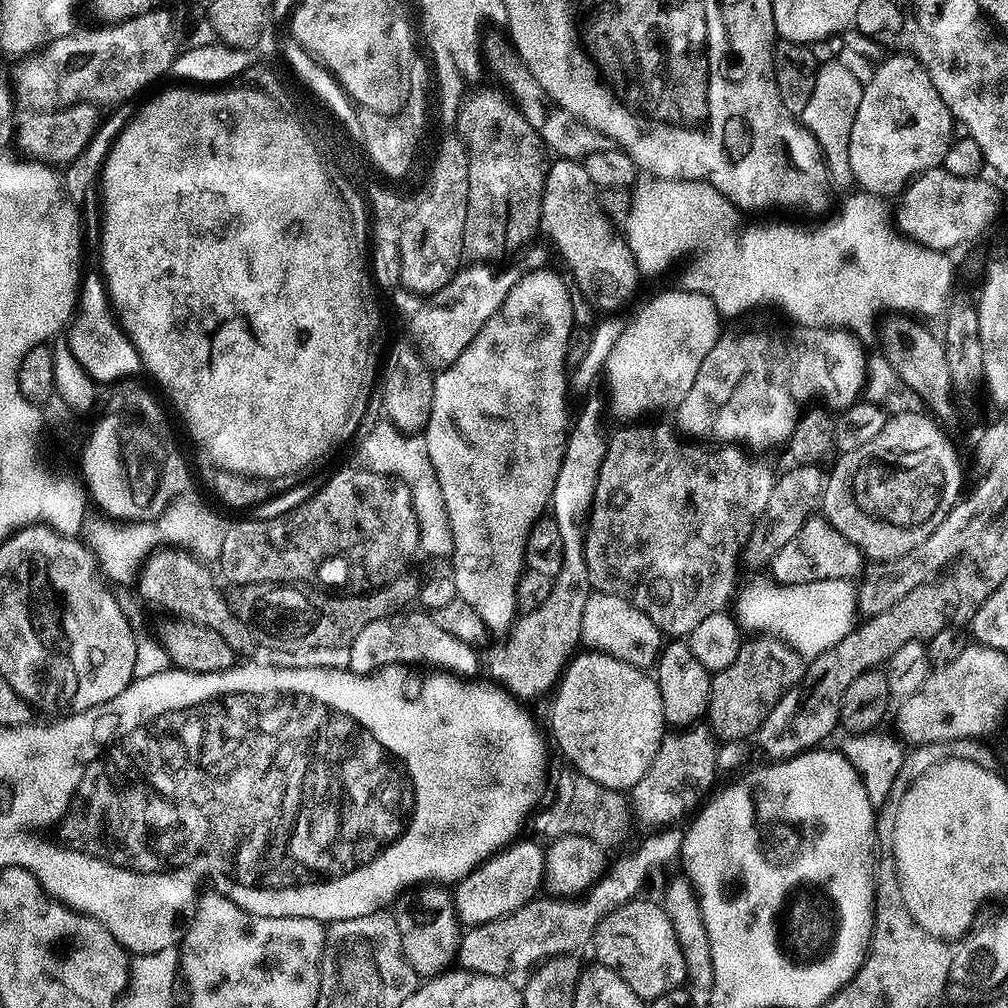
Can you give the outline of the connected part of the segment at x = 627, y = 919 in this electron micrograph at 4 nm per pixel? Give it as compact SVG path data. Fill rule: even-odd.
M644 899L631 900L610 913L596 928L591 947L596 948L595 959L599 963L618 974L640 1000L651 1002L669 995L672 984L685 983L686 964L678 950L678 938L674 938L674 926L670 926L663 907Z

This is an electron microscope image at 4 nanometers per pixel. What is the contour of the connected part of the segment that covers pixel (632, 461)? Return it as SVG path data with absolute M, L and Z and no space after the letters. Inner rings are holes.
M632 422L627 426L620 426L616 433L611 433L608 449L602 458L602 466L598 470L596 489L592 499L592 511L588 513L588 522L584 529L584 554L588 580L593 589L606 594L620 596L628 600L654 626L658 626L661 633L668 638L684 638L708 615L723 612L733 603L738 592L736 584L736 563L742 560L742 549L752 535L758 517L763 513L770 495L769 489L756 480L760 476L760 468L747 456L745 449L740 446L712 446L716 448L704 449L700 442L684 442L676 444L675 436L664 428L651 428L646 422Z

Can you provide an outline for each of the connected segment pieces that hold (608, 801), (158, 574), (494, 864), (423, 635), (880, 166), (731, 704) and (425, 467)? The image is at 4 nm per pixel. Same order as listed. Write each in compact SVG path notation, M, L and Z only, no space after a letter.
M567 770L560 777L555 777L556 793L551 796L544 807L535 813L536 828L548 835L549 841L554 841L560 836L584 835L594 843L601 846L620 844L628 836L628 814L630 804L621 793L612 788L602 786L590 778L580 775L575 770Z
M160 550L155 553L143 565L142 571L138 576L140 584L140 596L148 604L153 604L156 608L165 608L168 612L173 612L173 617L183 618L185 621L201 625L207 629L212 624L212 620L228 620L232 624L232 619L236 616L230 610L227 599L222 595L222 588L216 585L216 580L212 577L212 572L207 563L199 558L193 558L180 550Z
M523 840L496 853L466 878L456 881L452 905L461 925L479 928L481 924L509 916L526 902L537 899L539 892L536 891L541 891L544 880L545 849L532 840Z
M415 611L378 618L378 622L370 622L370 626L360 630L358 638L354 638L354 642L348 645L348 668L361 674L371 674L389 666L413 666L412 664L433 664L433 669L447 670L452 674L468 674L464 672L479 670L480 656L476 653L479 651L473 645L438 630L427 611Z
M892 54L881 59L875 68L876 73L863 85L858 114L854 117L854 126L850 126L850 170L853 181L863 191L881 198L896 198L917 176L943 165L946 150L953 141L954 117L946 102L942 102L938 90L934 90L930 74L926 74L924 67L912 56Z
M756 634L745 639L730 666L712 677L712 697L706 723L720 742L744 742L755 737L766 714L804 677L806 660L775 636Z
M381 422L369 430L368 437L360 444L360 452L364 455L363 463L369 472L392 476L395 480L402 481L412 491L412 505L420 523L422 552L428 556L451 557L454 538L446 514L446 502L442 502L442 486L438 486L436 471L430 462L430 454L423 435L409 434L398 430L392 424Z

